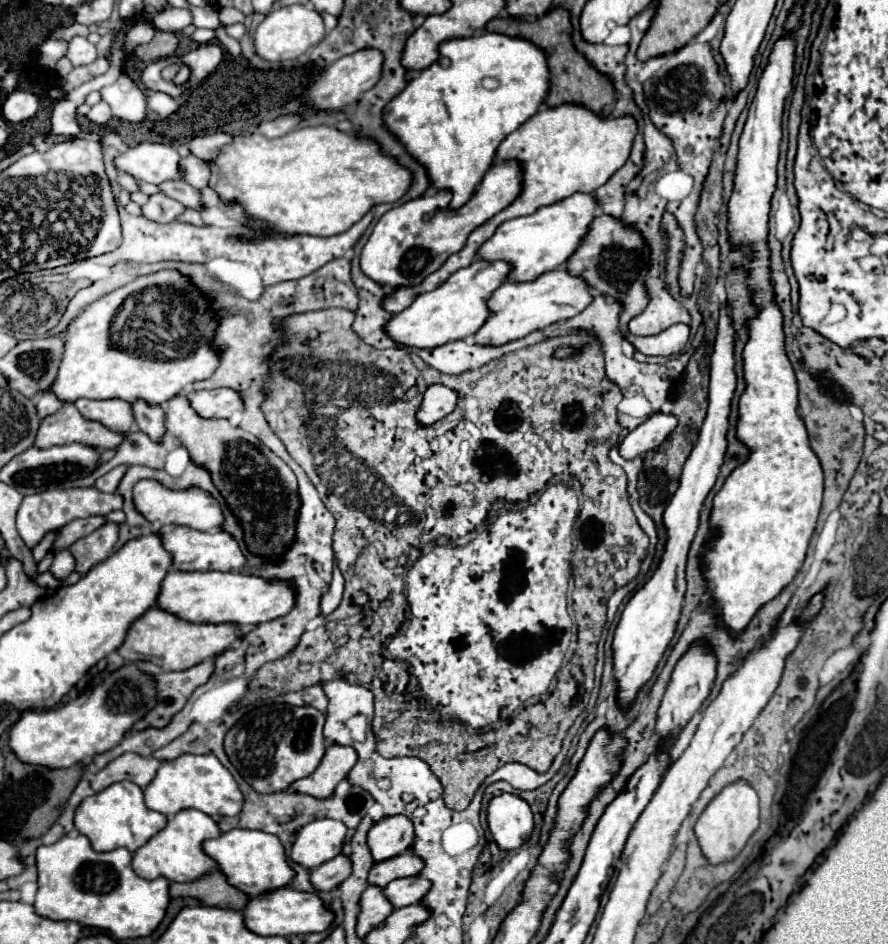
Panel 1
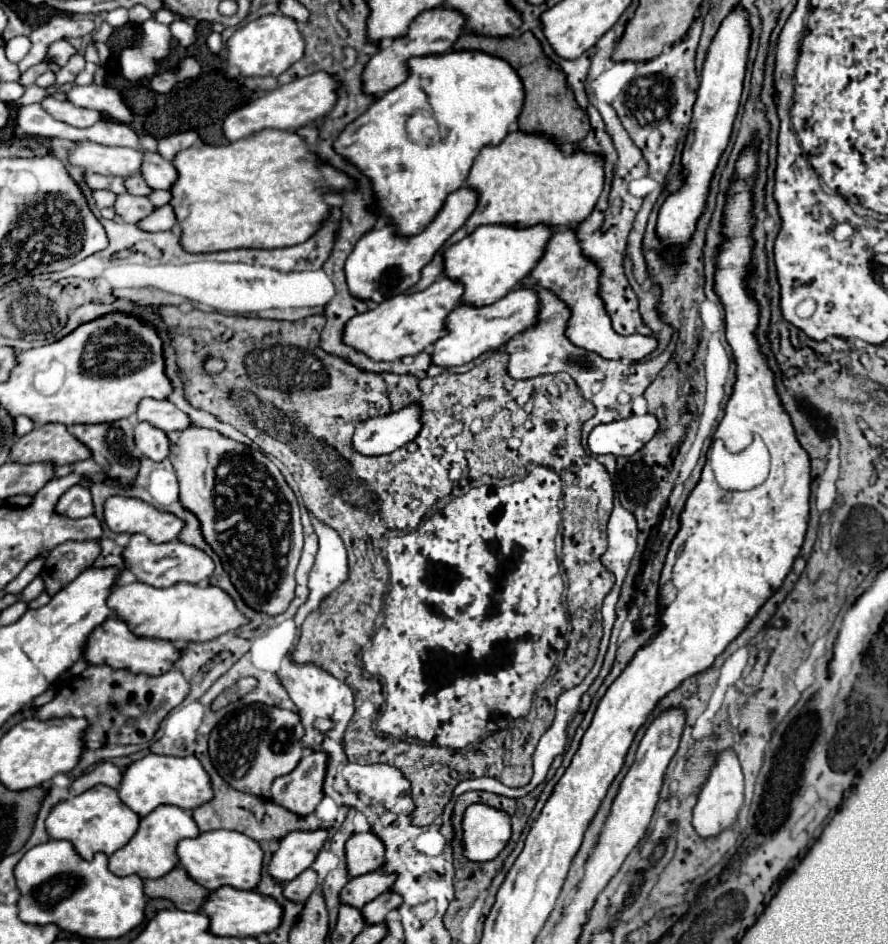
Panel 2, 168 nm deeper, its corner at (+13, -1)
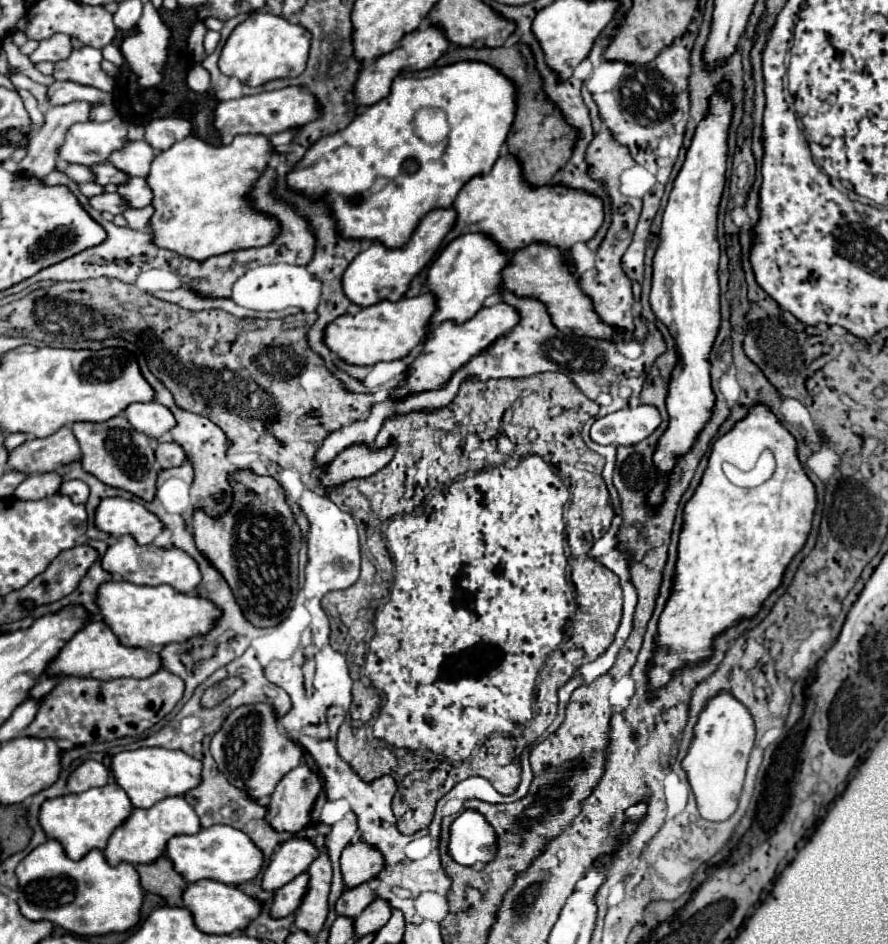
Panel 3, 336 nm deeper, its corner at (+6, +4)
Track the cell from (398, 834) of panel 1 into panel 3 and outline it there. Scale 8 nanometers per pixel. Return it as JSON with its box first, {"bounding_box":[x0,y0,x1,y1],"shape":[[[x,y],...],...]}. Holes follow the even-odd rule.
{"bounding_box":[340,841,384,889],"shape":[[[358,841],[346,847],[340,855],[340,869],[346,889],[354,889],[372,881],[384,867],[384,857],[374,847]]]}

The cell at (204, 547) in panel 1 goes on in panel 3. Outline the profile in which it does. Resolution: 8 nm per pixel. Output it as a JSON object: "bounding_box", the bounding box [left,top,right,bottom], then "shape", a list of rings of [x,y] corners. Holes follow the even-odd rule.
{"bounding_box":[100,535,202,595],"shape":[[[130,535],[118,537],[108,547],[108,551],[102,555],[100,565],[106,573],[110,573],[114,577],[120,577],[124,581],[130,581],[130,583],[136,583],[136,585],[170,585],[178,593],[186,593],[186,595],[196,591],[196,587],[202,579],[198,565],[184,551],[180,551],[180,549],[160,549],[156,545],[140,547]]]}

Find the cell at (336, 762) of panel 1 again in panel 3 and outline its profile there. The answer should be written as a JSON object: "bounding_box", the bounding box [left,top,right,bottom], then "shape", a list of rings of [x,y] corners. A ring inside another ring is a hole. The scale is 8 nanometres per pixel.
{"bounding_box":[266,763,322,833],"shape":[[[302,763],[292,769],[272,793],[266,821],[274,831],[298,833],[310,823],[310,811],[318,793],[322,791],[322,783],[312,769]]]}

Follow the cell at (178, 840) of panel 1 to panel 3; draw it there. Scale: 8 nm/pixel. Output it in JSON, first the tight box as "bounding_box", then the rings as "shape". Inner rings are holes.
{"bounding_box":[104,795,200,865],"shape":[[[182,795],[166,797],[150,809],[134,809],[128,815],[128,819],[120,827],[116,827],[114,833],[110,835],[108,845],[104,849],[104,857],[110,865],[118,865],[122,861],[132,865],[152,863],[154,859],[158,859],[158,855],[164,853],[170,837],[180,833],[198,833],[198,831],[200,831],[200,823],[192,805]]]}

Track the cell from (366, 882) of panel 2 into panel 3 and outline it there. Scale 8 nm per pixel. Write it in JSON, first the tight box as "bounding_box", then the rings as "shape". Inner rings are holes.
{"bounding_box":[336,883,374,919],"shape":[[[362,883],[342,893],[342,897],[336,901],[336,915],[356,919],[372,901],[374,901],[374,891],[368,887],[368,883]]]}

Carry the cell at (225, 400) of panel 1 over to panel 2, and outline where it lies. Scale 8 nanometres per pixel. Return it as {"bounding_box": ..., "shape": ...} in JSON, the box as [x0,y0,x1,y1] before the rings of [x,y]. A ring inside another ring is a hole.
{"bounding_box":[137,398,191,432],"shape":[[[151,398],[141,400],[139,410],[137,410],[137,420],[149,422],[161,428],[163,432],[183,430],[191,426],[191,418],[185,412],[181,412],[175,404],[171,404],[169,400],[151,400]]]}

